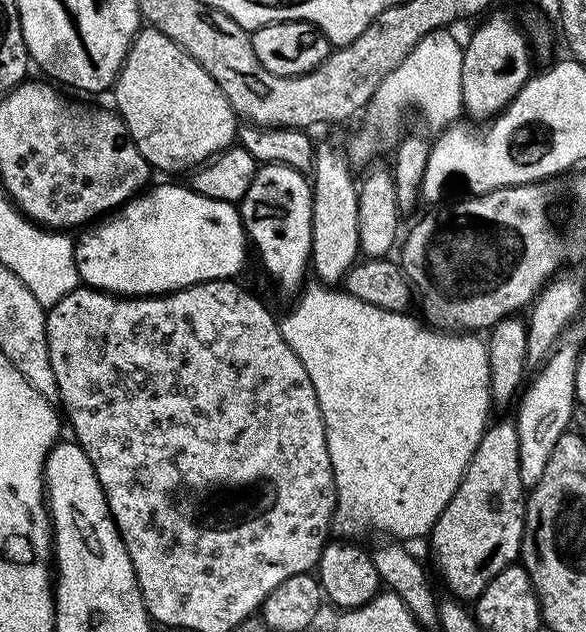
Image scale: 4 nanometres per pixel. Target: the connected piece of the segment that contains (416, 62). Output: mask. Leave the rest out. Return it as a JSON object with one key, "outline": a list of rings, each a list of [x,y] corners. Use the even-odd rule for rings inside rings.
{"outline":[[[442,29],[427,33],[407,57],[375,89],[367,108],[369,127],[373,131],[393,131],[401,123],[405,111],[414,107],[431,126],[444,129],[462,118],[463,108],[463,47],[452,35]]]}

